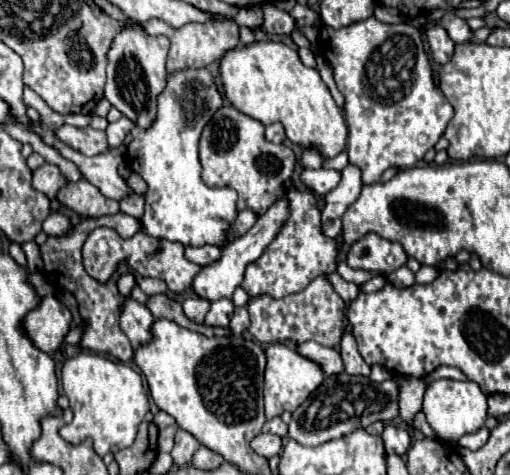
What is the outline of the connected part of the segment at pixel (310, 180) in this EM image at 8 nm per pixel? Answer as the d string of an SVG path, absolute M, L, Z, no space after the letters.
M323 168L323 170L305 170L301 174L303 186L307 186L309 190L313 190L317 194L327 194L329 190L333 190L337 186L339 178L341 178L339 172L327 170L327 168Z

